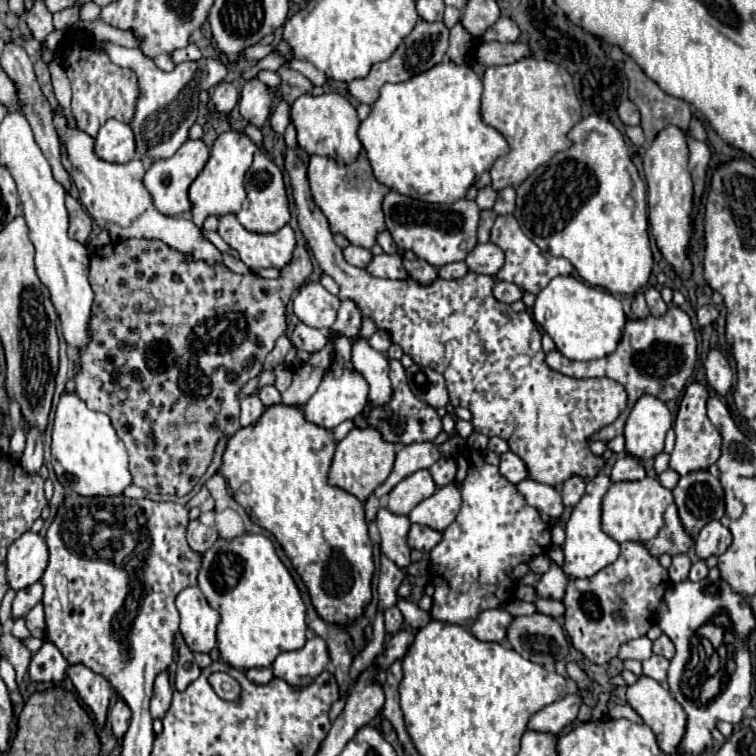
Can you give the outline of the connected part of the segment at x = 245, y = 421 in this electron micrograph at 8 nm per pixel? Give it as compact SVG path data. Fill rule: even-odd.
M250 394L250 396L242 398L240 408L242 408L242 414L240 414L240 424L242 426L254 424L260 418L260 414L264 412L264 404L260 402L260 398L256 394Z

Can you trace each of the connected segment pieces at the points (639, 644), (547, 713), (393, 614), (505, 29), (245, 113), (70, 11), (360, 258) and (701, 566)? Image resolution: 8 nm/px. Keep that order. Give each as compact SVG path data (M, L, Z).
M640 636L636 640L630 640L626 644L622 644L620 648L620 654L618 658L620 660L628 660L628 658L634 658L634 660L646 660L652 656L652 642L648 636Z
M568 694L566 698L562 698L562 700L546 706L546 708L542 708L540 712L536 712L528 722L528 730L556 734L566 724L576 720L580 704L582 704L580 694Z
M398 606L388 608L384 612L384 620L386 620L386 632L388 634L396 634L402 628L402 612L398 610Z
M500 18L494 28L488 28L482 40L496 40L496 42L516 42L520 36L520 28L512 18Z
M252 78L244 84L242 94L240 94L240 114L242 118L246 118L250 124L262 128L268 122L270 116L270 94L268 94L268 86L262 84L258 78Z
M72 6L72 8L66 8L66 10L60 10L54 14L54 28L56 30L68 30L70 26L74 26L78 22L78 8Z
M348 246L344 248L344 258L348 264L358 266L358 268L366 268L372 260L372 252L368 248L360 248L360 246Z
M698 560L696 564L692 564L692 568L690 568L690 580L692 582L700 582L706 576L708 576L708 566L704 560Z

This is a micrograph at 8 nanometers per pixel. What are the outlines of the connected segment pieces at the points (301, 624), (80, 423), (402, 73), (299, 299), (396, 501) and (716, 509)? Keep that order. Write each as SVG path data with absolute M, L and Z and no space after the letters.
M242 534L234 540L218 538L216 544L202 554L202 558L198 586L208 604L220 614L218 650L224 662L238 670L270 668L280 652L300 650L306 644L306 604L292 574L278 558L270 538L262 534Z
M64 390L56 406L50 462L60 484L80 496L120 496L122 490L132 484L128 454L122 440L114 432L110 418L102 412L90 410L76 392Z
M418 20L418 24L414 26L414 30L404 38L404 42L398 46L398 50L384 62L378 62L370 68L366 78L356 78L348 84L348 92L362 104L374 104L376 102L376 94L380 90L382 84L386 82L404 82L420 72L426 72L428 68L436 66L442 62L444 54L448 50L448 28L444 26L444 22L426 22L426 20Z
M306 282L294 298L294 314L312 328L330 328L336 320L340 300L320 282Z
M416 470L400 480L388 494L388 508L394 514L408 514L416 504L430 498L436 492L436 484L428 470Z
M708 470L682 476L672 492L680 520L692 538L696 538L710 520L720 520L724 514L722 484Z

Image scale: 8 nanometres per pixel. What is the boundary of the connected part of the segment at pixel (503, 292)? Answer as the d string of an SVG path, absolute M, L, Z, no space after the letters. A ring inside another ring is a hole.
M496 282L496 288L494 288L494 298L496 300L500 300L500 302L504 302L504 304L512 304L512 302L516 302L516 300L522 300L522 290L516 286L516 284L512 284L512 282Z

